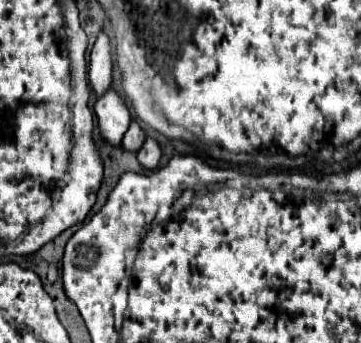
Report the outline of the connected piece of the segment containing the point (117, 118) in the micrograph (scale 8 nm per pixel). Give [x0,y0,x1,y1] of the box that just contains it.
[95,86,131,146]

